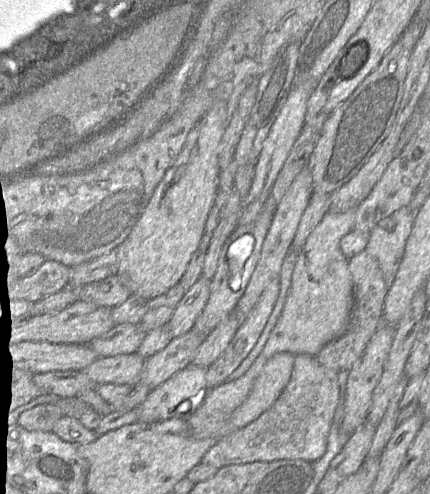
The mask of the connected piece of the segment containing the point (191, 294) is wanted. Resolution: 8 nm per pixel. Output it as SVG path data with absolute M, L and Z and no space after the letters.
M201 275L185 292L165 325L171 338L189 332L209 297L211 280Z

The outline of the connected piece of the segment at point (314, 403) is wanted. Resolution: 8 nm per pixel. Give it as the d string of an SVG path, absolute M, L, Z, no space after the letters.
M295 355L291 378L273 405L248 425L220 438L201 462L219 469L256 461L296 458L314 461L322 457L340 398L338 373L320 364L314 355Z

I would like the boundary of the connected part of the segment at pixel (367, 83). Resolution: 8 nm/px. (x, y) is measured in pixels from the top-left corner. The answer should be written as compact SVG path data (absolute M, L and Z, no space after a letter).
M398 39L386 52L377 68L364 78L323 124L306 163L312 175L313 193L292 240L291 248L294 251L299 252L302 249L310 233L327 212L330 195L363 167L388 135L404 93L413 48L405 47Z

